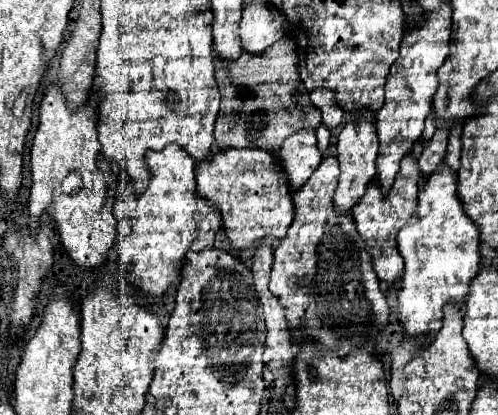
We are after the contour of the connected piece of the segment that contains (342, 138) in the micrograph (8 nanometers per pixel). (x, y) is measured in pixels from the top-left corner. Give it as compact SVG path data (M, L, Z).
M370 110L364 112L364 116L352 118L342 126L342 132L338 136L338 160L340 160L340 178L334 194L334 206L340 212L350 212L352 206L358 202L358 198L364 196L368 182L376 176L376 156L378 156L378 136L376 126L372 122Z

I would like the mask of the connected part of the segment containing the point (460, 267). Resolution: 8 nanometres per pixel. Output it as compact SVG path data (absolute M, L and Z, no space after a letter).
M446 160L426 176L418 194L416 222L398 232L398 250L406 262L398 294L398 320L406 334L428 334L432 338L442 326L442 308L448 302L466 300L468 284L478 274L480 262L480 230L464 210L458 196L458 176Z

